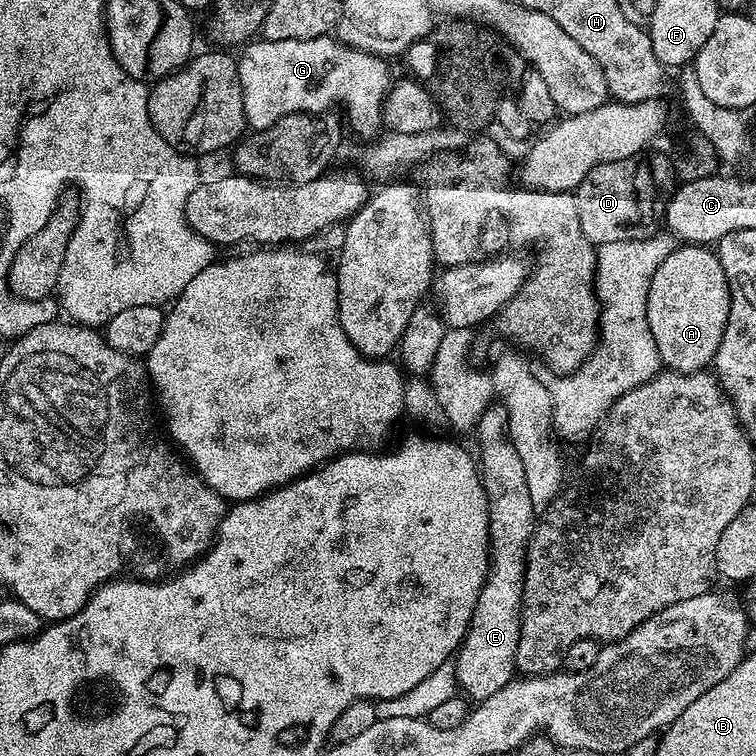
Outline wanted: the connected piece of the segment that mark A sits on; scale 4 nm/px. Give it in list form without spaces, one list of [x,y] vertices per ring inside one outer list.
[[[677,246],[664,259],[662,266],[654,270],[650,294],[646,298],[646,318],[650,322],[650,334],[654,334],[654,346],[658,346],[661,365],[674,372],[705,371],[715,361],[726,330],[731,301],[726,274],[715,251],[704,246]]]

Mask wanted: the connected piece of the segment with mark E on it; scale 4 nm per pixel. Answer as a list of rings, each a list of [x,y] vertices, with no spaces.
[[[493,402],[482,413],[474,429],[474,437],[480,443],[478,467],[480,481],[488,499],[488,547],[490,563],[488,577],[478,598],[478,606],[470,618],[470,626],[460,644],[460,650],[454,657],[454,671],[459,691],[469,701],[479,702],[490,698],[490,694],[498,694],[502,686],[506,686],[517,675],[516,655],[518,654],[518,638],[520,637],[520,615],[522,614],[522,598],[524,597],[524,575],[528,561],[528,544],[532,541],[532,531],[538,523],[538,514],[534,510],[534,502],[530,502],[530,490],[526,486],[526,470],[522,467],[522,458],[518,458],[518,450],[514,450],[512,440],[508,436],[508,411],[503,403]]]

